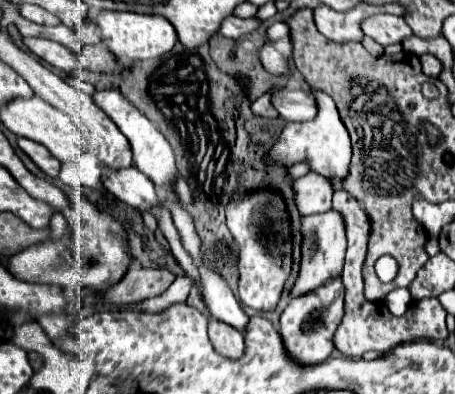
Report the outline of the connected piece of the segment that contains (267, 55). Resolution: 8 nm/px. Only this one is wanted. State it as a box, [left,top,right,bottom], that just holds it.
[260,45,290,75]

